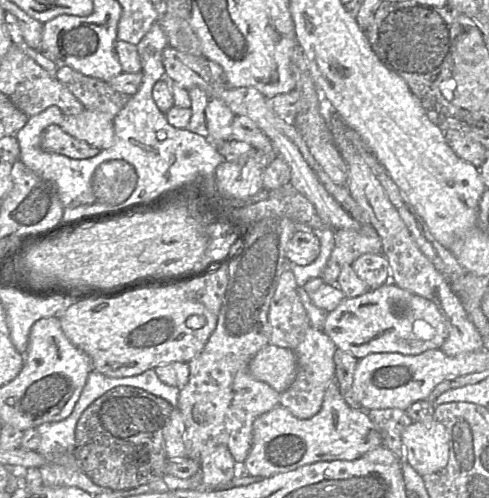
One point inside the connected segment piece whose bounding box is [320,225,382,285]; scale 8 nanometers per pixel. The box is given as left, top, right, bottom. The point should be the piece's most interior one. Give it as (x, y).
(349, 245)

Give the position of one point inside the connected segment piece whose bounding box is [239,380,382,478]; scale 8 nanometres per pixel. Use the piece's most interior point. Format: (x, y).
(281, 442)

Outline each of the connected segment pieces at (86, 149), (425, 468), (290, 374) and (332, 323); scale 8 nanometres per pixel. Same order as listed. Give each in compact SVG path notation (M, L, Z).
M50 125L44 130L41 149L72 159L88 159L101 152L100 149L65 133L58 125Z
M435 418L412 422L401 435L403 462L424 477L441 471L448 463L449 443L445 427Z
M267 344L251 359L248 370L255 379L265 382L278 393L282 393L296 377L295 352L288 348Z
M388 282L381 287L354 298L345 298L332 311L328 312L323 331L339 350L362 359L371 353L401 353L419 355L430 349L440 349L449 334L448 322L431 301L403 290Z

